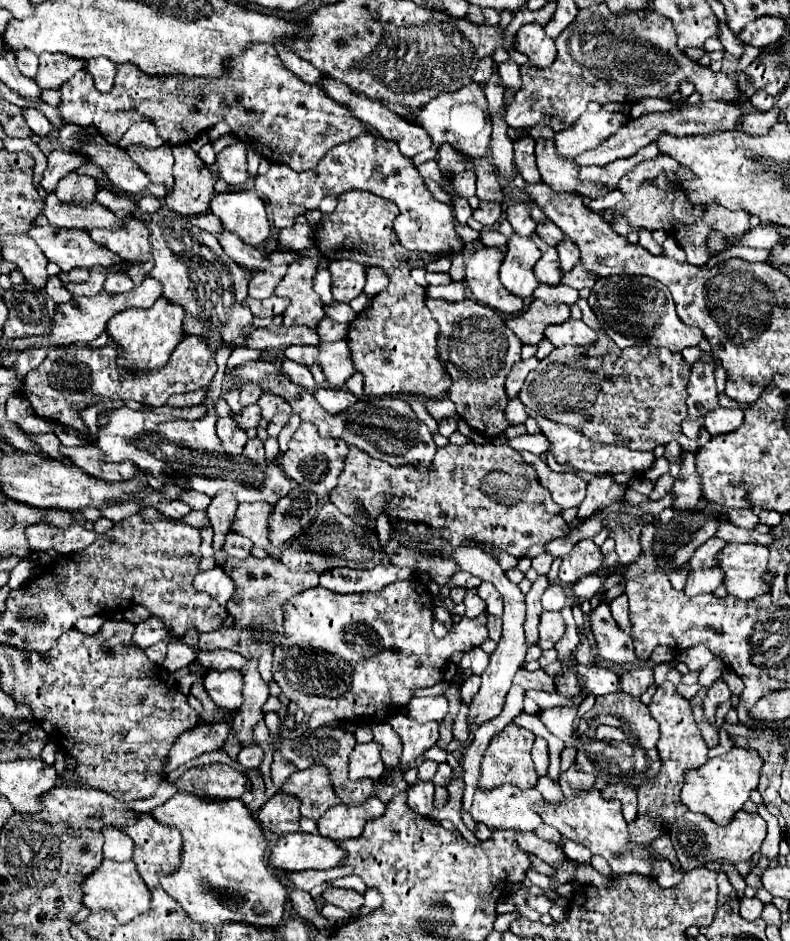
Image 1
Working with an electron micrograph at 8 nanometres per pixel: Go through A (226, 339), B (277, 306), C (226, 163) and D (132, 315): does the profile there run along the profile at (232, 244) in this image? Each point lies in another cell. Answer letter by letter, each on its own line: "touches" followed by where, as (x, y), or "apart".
A: touches (230, 256)
B: apart
C: apart
D: apart

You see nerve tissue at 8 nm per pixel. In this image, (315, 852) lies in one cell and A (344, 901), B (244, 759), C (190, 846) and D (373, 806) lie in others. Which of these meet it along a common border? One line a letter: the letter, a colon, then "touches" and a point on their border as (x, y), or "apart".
A: apart
B: apart
C: touches (269, 863)
D: touches (328, 837)

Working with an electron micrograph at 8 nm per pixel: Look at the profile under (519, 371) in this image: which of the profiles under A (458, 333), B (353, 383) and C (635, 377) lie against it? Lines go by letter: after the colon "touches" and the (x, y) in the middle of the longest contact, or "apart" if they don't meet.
A: touches (506, 378)
B: apart
C: touches (526, 377)

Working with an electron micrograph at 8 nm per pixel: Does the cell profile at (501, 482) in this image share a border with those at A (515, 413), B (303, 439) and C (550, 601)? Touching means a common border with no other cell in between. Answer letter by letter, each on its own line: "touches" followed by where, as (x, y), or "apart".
A: apart
B: touches (340, 473)
C: apart

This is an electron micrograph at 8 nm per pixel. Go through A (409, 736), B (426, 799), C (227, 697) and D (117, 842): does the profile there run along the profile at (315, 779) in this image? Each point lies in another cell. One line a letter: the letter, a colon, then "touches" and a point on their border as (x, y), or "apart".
A: apart
B: apart
C: apart
D: apart

